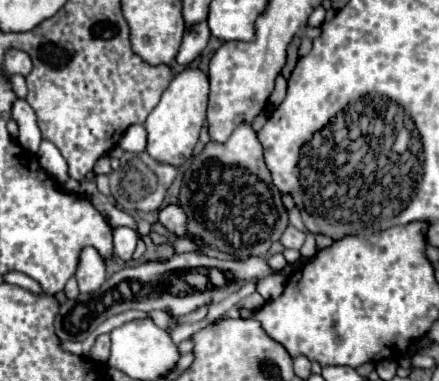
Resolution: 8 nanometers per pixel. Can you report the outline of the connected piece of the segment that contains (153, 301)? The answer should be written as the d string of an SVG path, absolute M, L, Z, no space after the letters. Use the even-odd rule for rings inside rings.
M176 254L166 262L146 260L146 262L138 262L134 266L126 266L118 270L100 286L100 290L92 294L80 294L78 298L66 300L64 304L60 304L60 312L56 316L54 328L60 340L84 340L106 318L126 310L144 310L144 312L164 310L178 318L202 306L210 306L210 304L218 304L226 300L232 292L238 292L250 280L262 280L272 274L290 276L292 273L293 268L290 264L274 272L270 264L258 256L250 256L248 260L216 260L204 254ZM210 268L218 268L226 274L226 280L228 280L226 288L212 288L210 274L208 274Z

